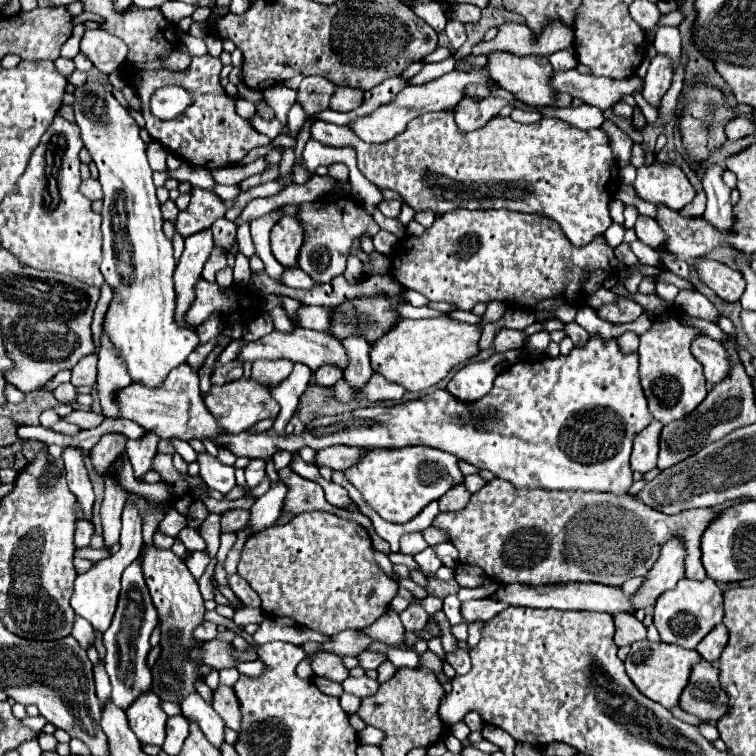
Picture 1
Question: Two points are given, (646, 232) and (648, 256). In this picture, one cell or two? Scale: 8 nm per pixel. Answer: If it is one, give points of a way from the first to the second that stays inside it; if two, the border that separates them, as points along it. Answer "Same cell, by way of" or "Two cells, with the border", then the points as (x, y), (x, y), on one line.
Two cells, with the border (638, 239), (641, 242), (643, 242), (643, 244), (646, 244), (647, 246), (653, 248), (653, 250), (661, 252)

